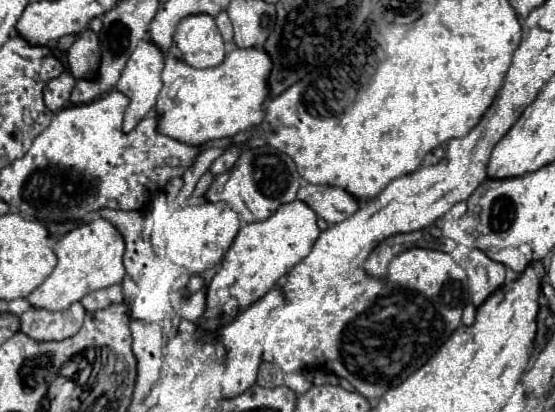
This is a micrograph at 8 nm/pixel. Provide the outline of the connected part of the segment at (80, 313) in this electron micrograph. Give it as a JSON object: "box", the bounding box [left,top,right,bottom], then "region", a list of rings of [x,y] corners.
{"box":[20,302,84,342],"region":[[[80,302],[62,312],[28,310],[20,316],[20,332],[36,342],[60,342],[74,336],[84,320],[84,308]]]}

